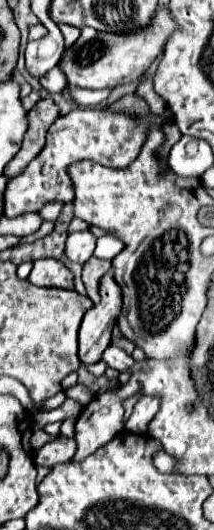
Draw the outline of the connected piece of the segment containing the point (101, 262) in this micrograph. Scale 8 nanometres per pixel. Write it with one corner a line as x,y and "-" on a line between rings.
92,257
90,261
84,263
82,281
84,281
84,285
86,285
86,291
88,291
88,297
92,299
92,303
98,303
98,301
100,301
98,283
100,283
102,275
104,275
108,269
110,269
110,261
106,261
106,259

